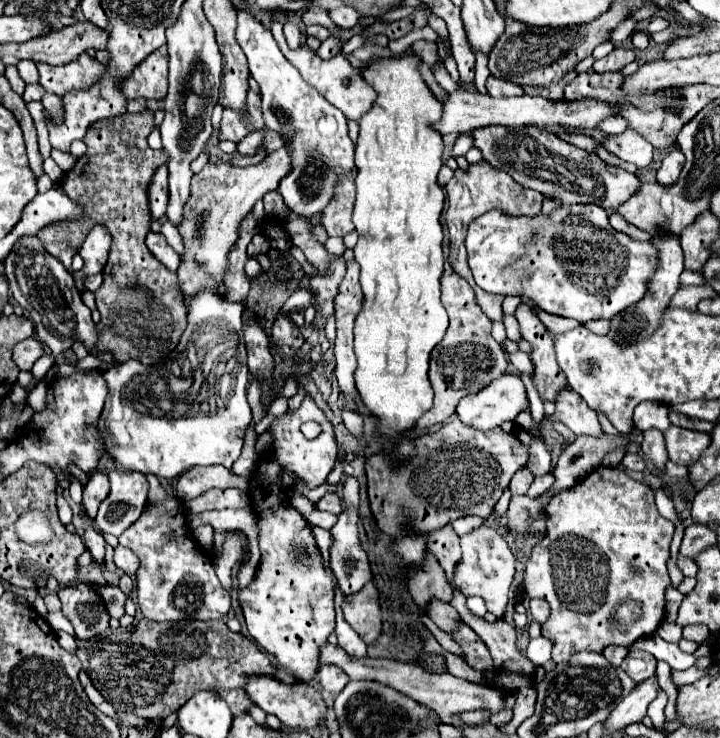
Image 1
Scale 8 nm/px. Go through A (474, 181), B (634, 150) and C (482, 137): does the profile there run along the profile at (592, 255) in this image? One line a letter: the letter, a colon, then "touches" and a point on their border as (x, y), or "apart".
A: touches (465, 239)
B: apart
C: touches (566, 204)

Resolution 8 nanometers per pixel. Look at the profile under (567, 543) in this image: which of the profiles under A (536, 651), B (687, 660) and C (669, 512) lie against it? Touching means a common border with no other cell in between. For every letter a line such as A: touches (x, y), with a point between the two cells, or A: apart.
A: touches (552, 643)
B: touches (641, 637)
C: touches (657, 507)

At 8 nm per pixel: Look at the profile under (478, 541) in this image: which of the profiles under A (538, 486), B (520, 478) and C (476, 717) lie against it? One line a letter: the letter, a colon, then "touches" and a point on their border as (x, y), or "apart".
A: apart
B: apart
C: apart

